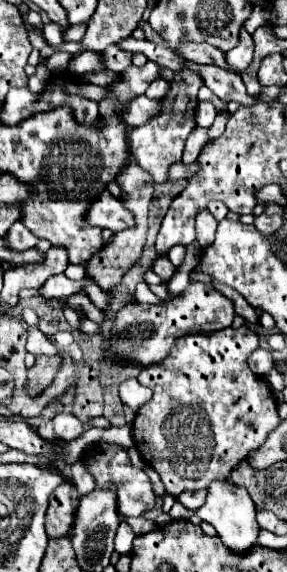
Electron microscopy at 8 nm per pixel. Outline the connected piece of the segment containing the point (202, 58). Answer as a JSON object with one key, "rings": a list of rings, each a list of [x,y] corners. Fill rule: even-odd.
{"rings":[[[186,42],[178,48],[178,54],[190,62],[196,64],[212,64],[218,68],[224,68],[228,72],[238,74],[238,70],[232,70],[232,66],[228,66],[228,62],[224,62],[224,52],[220,52],[218,48],[210,46],[210,44],[196,44],[196,42]]]}

